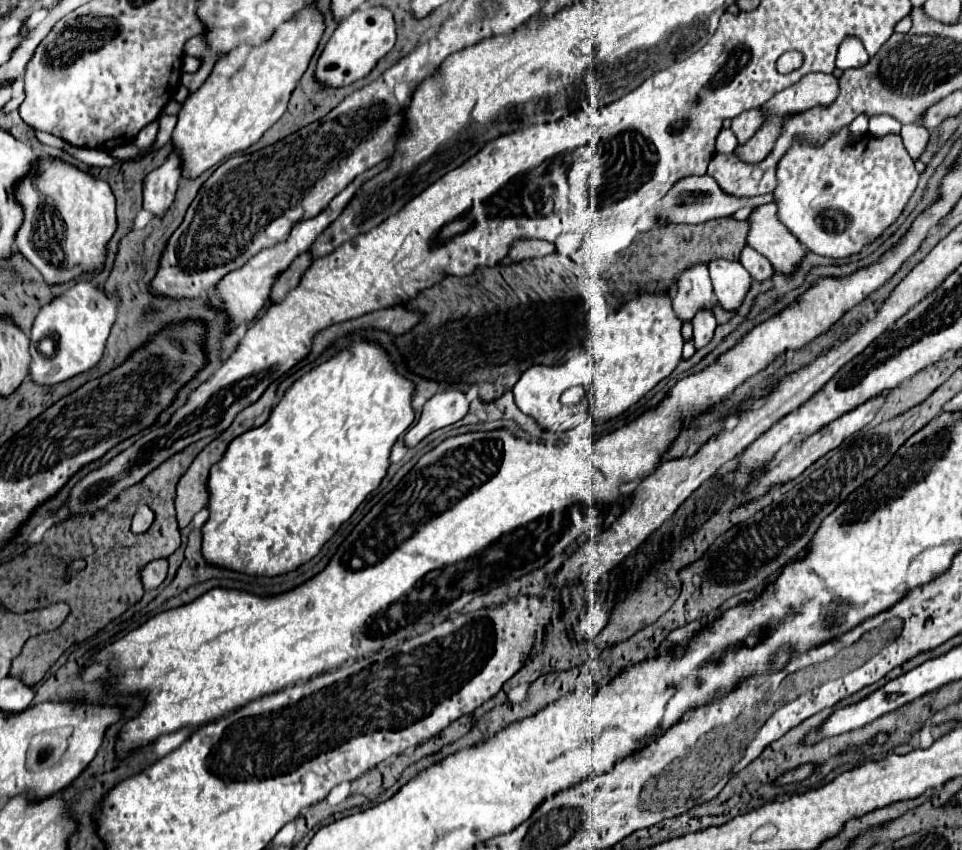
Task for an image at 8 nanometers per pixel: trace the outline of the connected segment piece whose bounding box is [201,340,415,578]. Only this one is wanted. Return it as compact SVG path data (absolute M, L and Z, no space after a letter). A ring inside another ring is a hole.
M365 340L353 342L351 348L339 352L333 360L323 362L317 368L313 368L311 372L307 372L305 376L301 376L287 390L285 398L273 408L269 420L263 426L253 428L253 430L237 436L229 444L223 458L211 468L209 480L207 480L209 518L201 528L201 552L203 552L203 558L207 560L207 564L227 568L227 570L233 570L233 572L243 572L243 574L249 574L249 576L269 576L269 578L273 578L273 576L297 570L301 564L305 564L313 556L317 556L319 550L323 548L323 544L337 532L337 528L345 520L349 520L353 516L357 506L367 498L369 492L373 492L381 484L383 476L387 474L391 446L395 444L399 434L403 434L411 426L411 422L415 418L413 408L411 408L411 396L413 396L413 384L407 378L401 378L395 372L395 366L391 364L385 350L381 350L377 344L365 342Z

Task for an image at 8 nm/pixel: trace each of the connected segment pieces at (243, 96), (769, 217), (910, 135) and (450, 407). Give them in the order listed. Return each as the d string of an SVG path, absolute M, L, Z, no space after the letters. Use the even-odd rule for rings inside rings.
M303 8L297 20L283 24L261 48L241 46L237 52L229 52L227 58L217 60L203 86L183 102L171 134L173 150L181 156L181 168L189 180L199 178L231 154L247 150L283 116L289 96L307 70L323 30L325 22L317 8Z
M759 206L751 214L749 224L751 230L747 236L747 244L761 256L765 256L781 276L791 276L803 262L807 252L789 232L789 228L781 224L777 206Z
M905 126L901 136L903 136L903 144L905 144L907 152L917 162L921 158L921 154L925 152L925 148L927 148L929 132L923 126Z
M449 388L441 394L435 394L431 400L425 402L417 424L413 424L407 430L407 434L403 438L405 446L413 448L431 432L459 422L465 416L467 408L469 408L469 402L461 390Z

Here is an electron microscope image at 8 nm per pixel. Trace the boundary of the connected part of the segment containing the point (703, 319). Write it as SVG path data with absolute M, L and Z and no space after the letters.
M697 312L693 318L693 340L695 340L695 350L703 348L711 338L717 328L715 316L711 312Z

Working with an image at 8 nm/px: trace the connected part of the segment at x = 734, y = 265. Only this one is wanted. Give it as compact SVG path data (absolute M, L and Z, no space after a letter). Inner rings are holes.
M731 260L709 262L709 272L721 308L729 312L737 312L751 288L749 272L741 268L741 262L731 262Z

